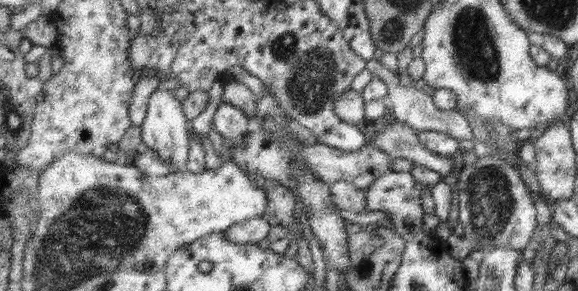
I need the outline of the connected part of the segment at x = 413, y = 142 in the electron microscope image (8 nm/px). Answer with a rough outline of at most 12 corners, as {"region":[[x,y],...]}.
{"region":[[407,124],[369,133],[369,144],[447,175],[455,162],[425,147]]}

